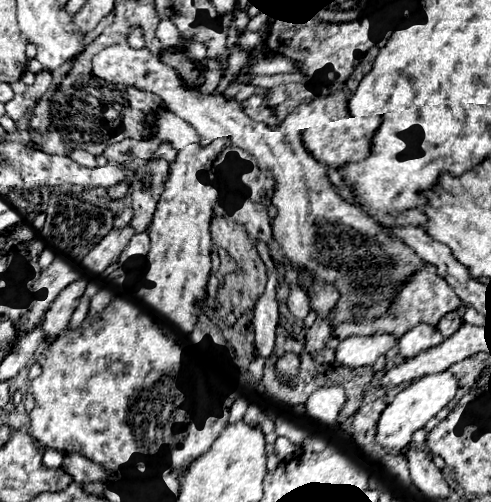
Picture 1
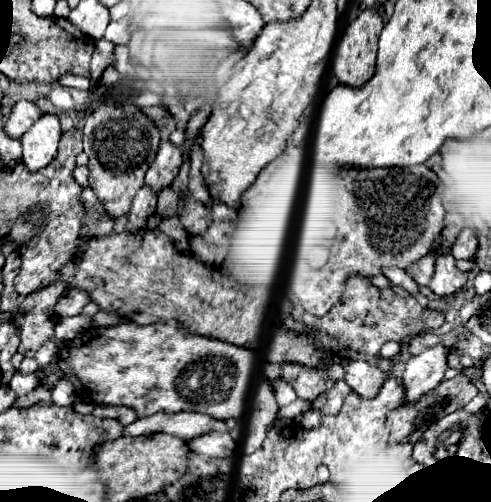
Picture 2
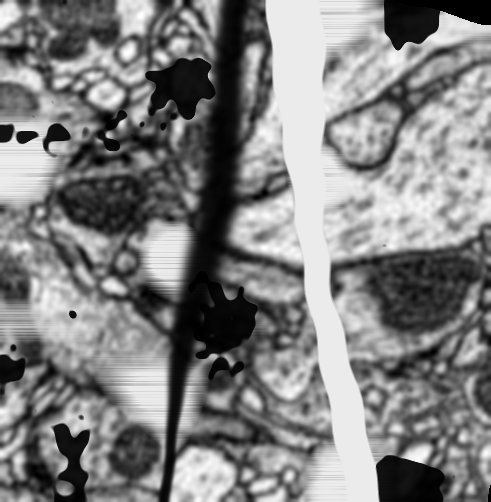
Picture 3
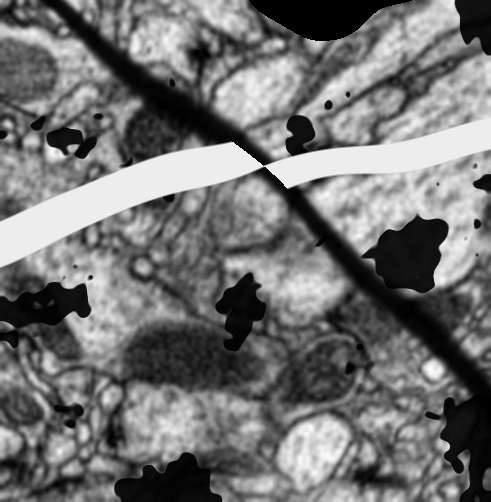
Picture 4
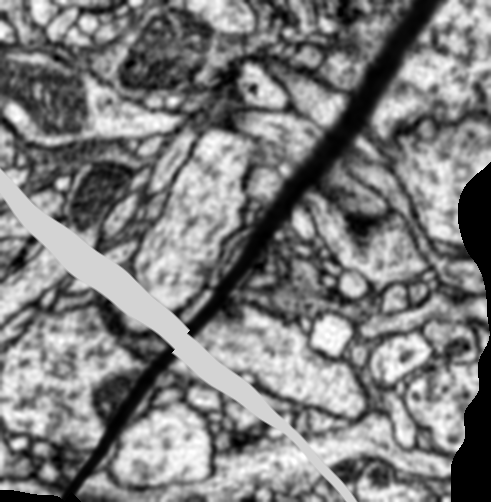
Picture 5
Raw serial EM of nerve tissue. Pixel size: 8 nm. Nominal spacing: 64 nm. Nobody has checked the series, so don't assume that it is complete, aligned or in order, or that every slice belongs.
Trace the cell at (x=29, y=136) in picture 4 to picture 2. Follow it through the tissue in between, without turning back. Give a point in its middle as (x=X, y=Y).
(x=10, y=151)

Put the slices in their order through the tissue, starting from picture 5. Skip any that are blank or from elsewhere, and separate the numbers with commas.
5, 1, 2, 3, 4

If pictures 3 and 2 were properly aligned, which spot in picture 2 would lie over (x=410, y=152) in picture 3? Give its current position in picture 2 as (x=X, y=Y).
(x=389, y=62)

